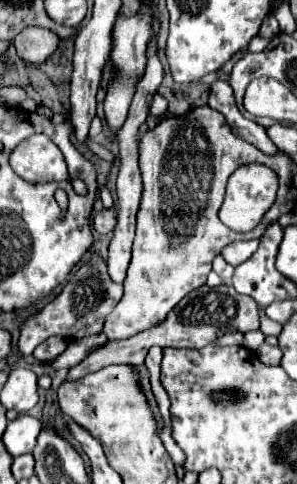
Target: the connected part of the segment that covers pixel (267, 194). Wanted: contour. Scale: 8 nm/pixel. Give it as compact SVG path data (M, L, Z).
M249 163L249 165L241 165L227 183L227 193L225 193L225 201L219 209L219 219L233 231L251 231L259 225L259 221L263 219L263 215L267 213L267 209L275 203L275 195L277 195L277 173L265 165L257 165L257 163Z

